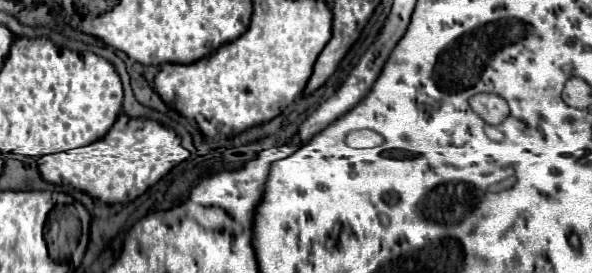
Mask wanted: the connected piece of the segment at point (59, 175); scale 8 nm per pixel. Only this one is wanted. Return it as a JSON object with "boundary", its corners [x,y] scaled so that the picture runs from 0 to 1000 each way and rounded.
{"boundary":[[[201,418],[191,469],[174,505],[167,505],[167,513],[160,513],[160,520],[140,535],[140,542],[123,542],[117,557],[96,557],[96,564],[86,564],[86,571],[73,571],[63,593],[66,593],[69,637],[79,667],[113,674],[113,681],[123,681],[123,689],[133,689],[133,696],[147,703],[157,725],[167,725],[181,747],[191,747],[191,740],[228,733],[252,681],[269,667],[292,608],[316,586],[316,571],[319,571],[319,557],[306,535],[302,498],[285,462],[269,454],[262,440],[252,440],[252,432],[221,432],[215,418]]]}

